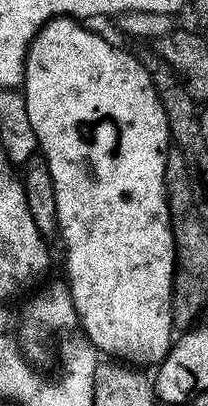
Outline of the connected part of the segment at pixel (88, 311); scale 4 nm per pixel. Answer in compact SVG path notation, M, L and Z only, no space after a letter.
M56 16L44 21L41 29L35 33L31 46L27 49L27 61L23 63L23 84L21 93L24 96L25 107L29 112L29 122L36 133L38 149L47 162L49 172L53 176L53 188L57 196L57 220L63 238L63 246L67 249L66 281L71 288L75 311L79 313L79 326L86 341L95 347L100 355L134 364L139 368L154 367L162 362L173 345L173 323L171 321L171 297L175 292L175 241L171 231L171 217L167 207L167 185L165 184L165 168L167 167L167 152L169 135L165 112L159 103L155 85L145 68L139 63L133 53L126 54L118 50L111 42L106 42L99 34L86 30L86 25L80 24L74 18Z

